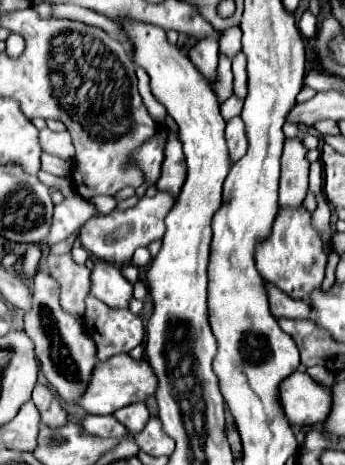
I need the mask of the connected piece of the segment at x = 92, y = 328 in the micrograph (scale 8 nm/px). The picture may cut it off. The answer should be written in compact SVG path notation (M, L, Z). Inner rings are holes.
M90 294L86 296L82 324L96 344L98 360L108 360L120 352L130 352L144 340L144 324L140 316L132 314L128 308L112 310Z

